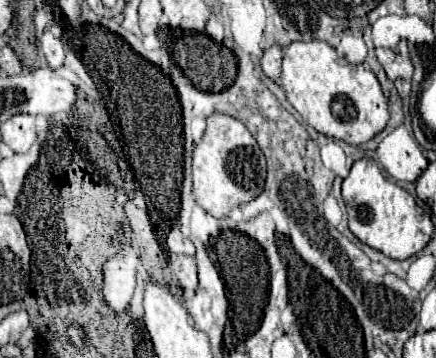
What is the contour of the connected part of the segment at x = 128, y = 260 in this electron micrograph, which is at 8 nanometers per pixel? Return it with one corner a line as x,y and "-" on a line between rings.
122,245
122,251
104,265
104,299
116,313
124,311
132,299
136,285
138,257
130,245

